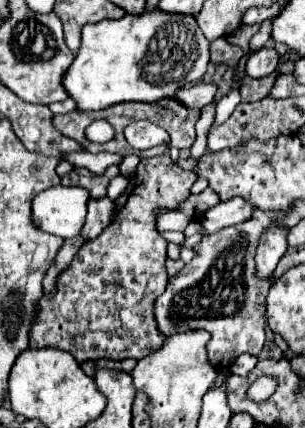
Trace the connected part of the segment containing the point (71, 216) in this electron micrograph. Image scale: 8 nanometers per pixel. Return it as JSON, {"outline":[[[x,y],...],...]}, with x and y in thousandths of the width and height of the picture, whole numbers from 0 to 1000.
{"outline":[[[180,435],[108,467],[108,514],[128,533],[200,556],[239,556],[266,542],[285,505],[285,444]]]}

